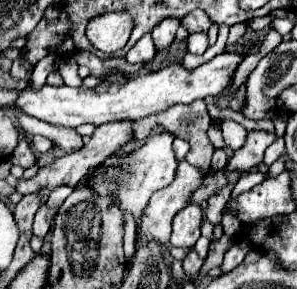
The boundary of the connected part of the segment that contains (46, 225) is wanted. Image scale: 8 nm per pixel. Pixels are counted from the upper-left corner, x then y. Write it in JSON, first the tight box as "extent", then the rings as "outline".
{"extent":[34,201,58,237],"outline":[[[42,201],[40,209],[36,211],[36,217],[34,217],[34,235],[44,237],[52,229],[56,215],[58,215],[58,209],[52,209],[46,205],[46,201]]]}

